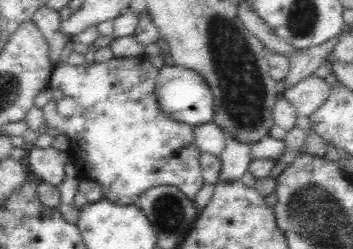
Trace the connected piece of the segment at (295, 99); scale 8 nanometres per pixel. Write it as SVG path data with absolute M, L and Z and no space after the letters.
M310 75L300 81L298 86L283 91L282 96L286 98L297 111L297 115L310 117L314 111L318 111L326 99L330 98L331 87L320 77Z

